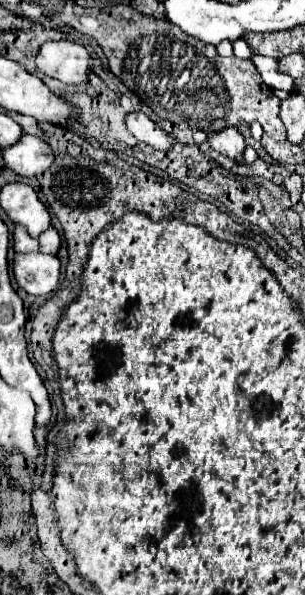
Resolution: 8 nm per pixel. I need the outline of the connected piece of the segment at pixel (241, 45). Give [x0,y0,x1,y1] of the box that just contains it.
[233,38,257,58]

